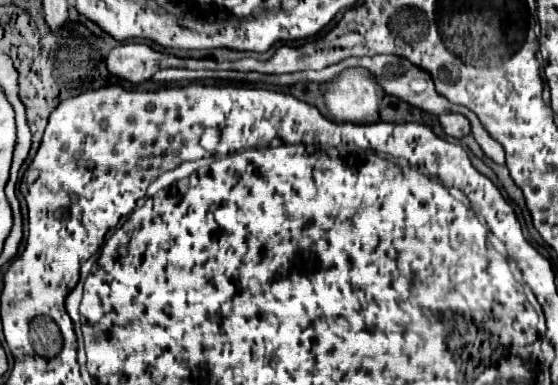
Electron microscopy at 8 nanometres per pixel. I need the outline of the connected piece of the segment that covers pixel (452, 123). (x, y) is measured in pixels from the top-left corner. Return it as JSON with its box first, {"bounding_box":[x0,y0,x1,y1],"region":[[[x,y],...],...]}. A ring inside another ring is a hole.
{"bounding_box":[438,112,470,138],"region":[[[448,112],[448,114],[438,116],[438,120],[440,120],[442,130],[452,138],[462,138],[462,136],[470,134],[470,122],[462,114]]]}

